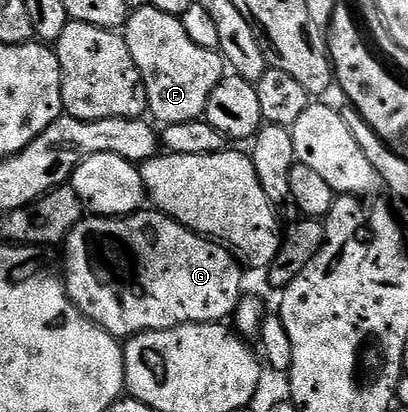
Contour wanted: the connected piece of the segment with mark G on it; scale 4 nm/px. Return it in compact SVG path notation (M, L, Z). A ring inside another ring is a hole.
M148 212L131 213L128 217L88 215L74 226L68 238L62 242L62 280L68 297L85 317L117 339L149 333L151 329L173 329L179 325L207 321L227 322L235 314L245 292L245 270L241 262L231 249L190 232L185 225L179 225L165 213Z

